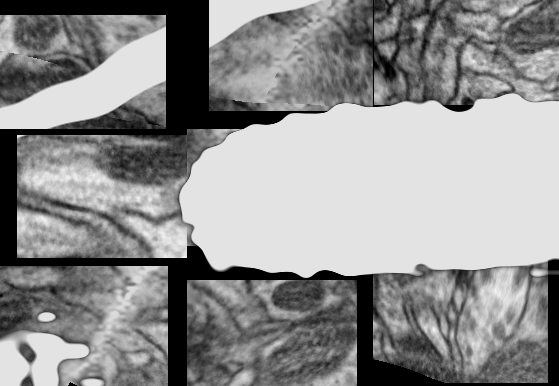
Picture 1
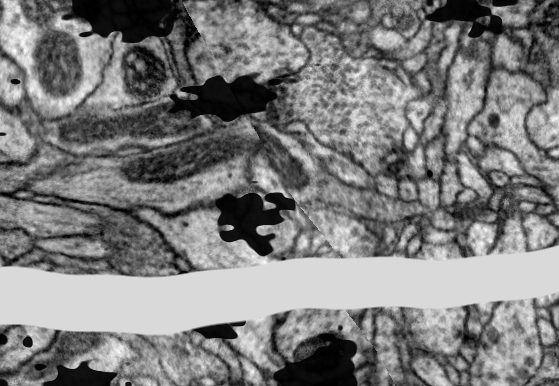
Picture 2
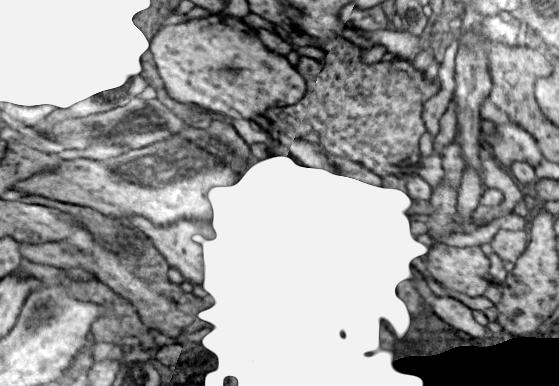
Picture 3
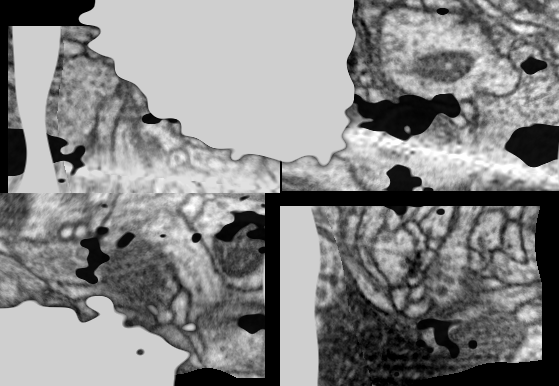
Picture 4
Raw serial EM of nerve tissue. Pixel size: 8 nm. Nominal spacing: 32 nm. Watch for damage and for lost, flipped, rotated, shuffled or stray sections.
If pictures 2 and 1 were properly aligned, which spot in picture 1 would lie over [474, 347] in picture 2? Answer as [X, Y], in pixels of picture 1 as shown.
[465, 288]

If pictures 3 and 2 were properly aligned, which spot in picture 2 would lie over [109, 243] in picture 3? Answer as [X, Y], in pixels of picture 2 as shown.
[118, 235]

